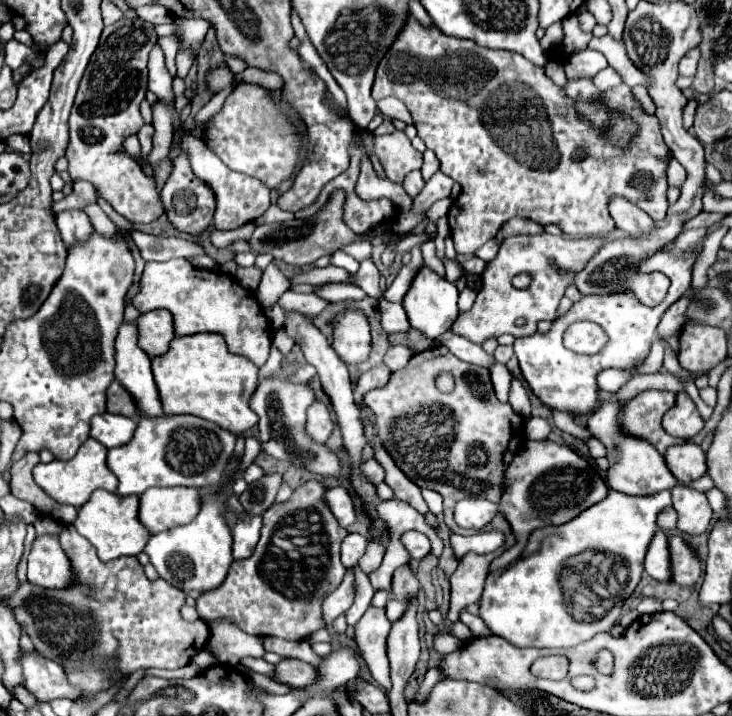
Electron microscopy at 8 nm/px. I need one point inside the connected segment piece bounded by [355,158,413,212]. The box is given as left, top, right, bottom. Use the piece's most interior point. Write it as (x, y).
(369, 187)

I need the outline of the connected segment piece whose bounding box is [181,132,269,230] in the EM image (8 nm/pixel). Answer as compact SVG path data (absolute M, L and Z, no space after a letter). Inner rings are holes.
M183 132L183 140L181 140L181 152L189 154L191 160L191 168L195 172L197 178L201 178L217 196L217 210L215 210L215 228L219 230L235 230L255 218L259 218L267 208L269 208L269 188L263 186L263 182L259 182L257 178L239 174L229 170L217 156L215 152L211 152L203 140Z

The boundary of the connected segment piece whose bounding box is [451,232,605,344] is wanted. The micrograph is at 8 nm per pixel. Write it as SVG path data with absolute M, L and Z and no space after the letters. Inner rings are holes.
M513 234L511 238L505 238L499 254L495 260L487 262L487 268L483 270L483 286L477 292L477 300L471 310L459 312L459 318L453 324L453 332L475 342L483 344L489 338L499 338L501 334L511 334L515 338L531 336L537 332L537 322L541 320L555 320L557 318L557 306L563 298L569 284L573 284L573 276L583 270L591 258L597 254L597 250L603 246L605 236L595 238L567 238L565 235L553 234ZM553 259L555 266L549 265L547 260ZM559 268L565 270L561 276ZM519 272L531 272L533 282L525 290L513 288L511 280ZM517 318L525 318L525 326L515 326Z

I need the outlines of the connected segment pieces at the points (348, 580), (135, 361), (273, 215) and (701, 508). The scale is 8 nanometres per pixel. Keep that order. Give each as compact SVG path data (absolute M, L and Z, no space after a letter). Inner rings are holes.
M347 570L341 586L331 592L323 602L323 618L327 624L331 624L339 614L345 614L355 600L355 574L353 570Z
M121 322L115 338L115 378L135 396L145 416L163 416L159 392L151 374L151 358L137 346L135 322Z
M271 206L271 208L267 210L267 214L263 214L263 218L255 220L255 224L257 224L257 226L261 226L261 224L273 224L273 222L289 222L289 220L293 220L293 214L291 214L291 212L285 212L285 210L281 210L279 206Z
M675 486L671 494L673 494L673 508L679 514L677 528L689 536L703 534L713 518L713 510L707 502L707 496L703 492L685 486Z

